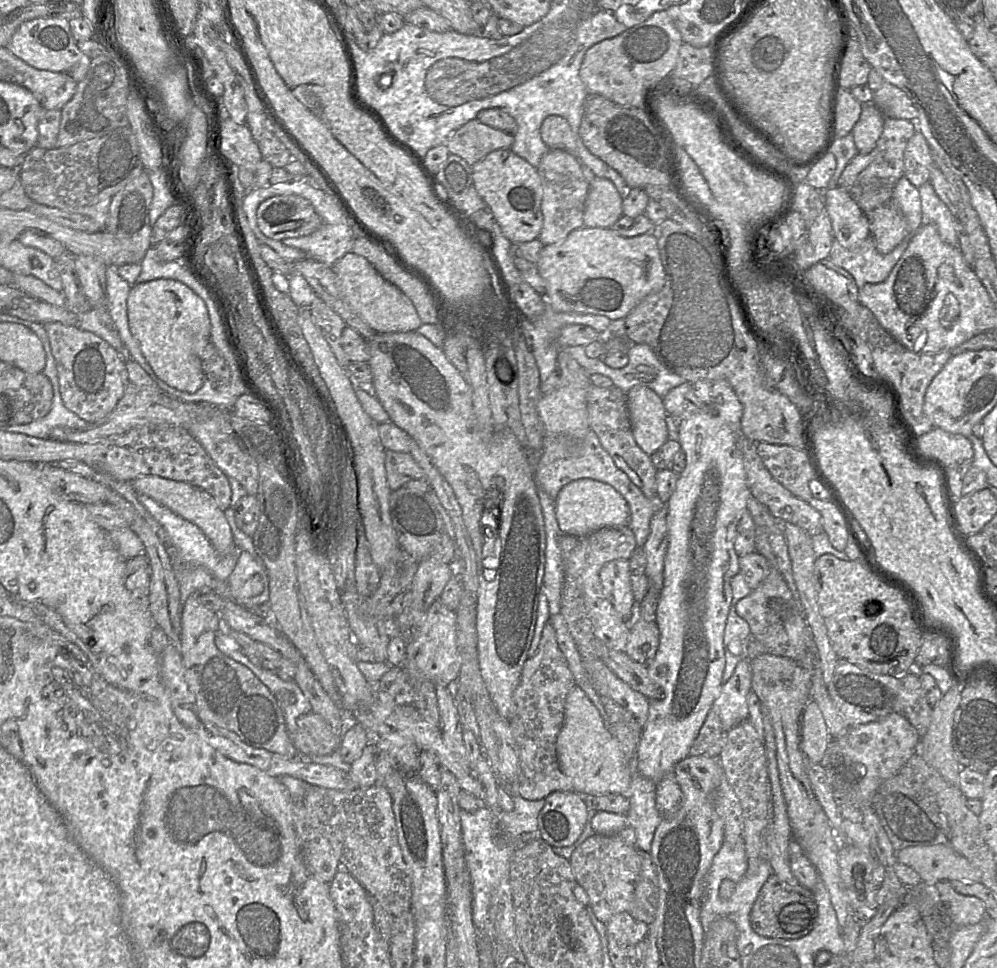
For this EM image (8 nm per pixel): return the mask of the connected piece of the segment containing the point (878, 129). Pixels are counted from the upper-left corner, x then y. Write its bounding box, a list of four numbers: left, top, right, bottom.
[850,103,885,154]

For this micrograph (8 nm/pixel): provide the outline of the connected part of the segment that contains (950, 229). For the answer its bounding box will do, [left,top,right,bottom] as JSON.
[918,181,964,247]

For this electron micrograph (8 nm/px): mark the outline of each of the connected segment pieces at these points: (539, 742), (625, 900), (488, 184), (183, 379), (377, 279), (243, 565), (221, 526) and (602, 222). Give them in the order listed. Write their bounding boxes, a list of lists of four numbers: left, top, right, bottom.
[[509,620,576,801],[570,833,641,924],[471,149,543,243],[127,278,210,393],[333,252,421,333],[228,551,269,608],[131,475,236,554],[584,176,623,228]]

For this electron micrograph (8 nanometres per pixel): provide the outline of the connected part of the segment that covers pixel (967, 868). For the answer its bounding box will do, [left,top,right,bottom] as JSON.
[895,845,980,884]

